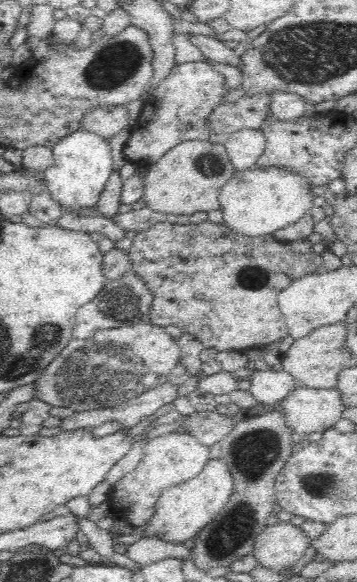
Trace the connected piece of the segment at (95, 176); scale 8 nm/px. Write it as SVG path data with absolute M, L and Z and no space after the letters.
M83 129L55 143L52 149L54 162L44 171L44 181L50 195L63 206L64 211L78 214L85 207L97 206L103 187L114 172L111 151L109 141Z

